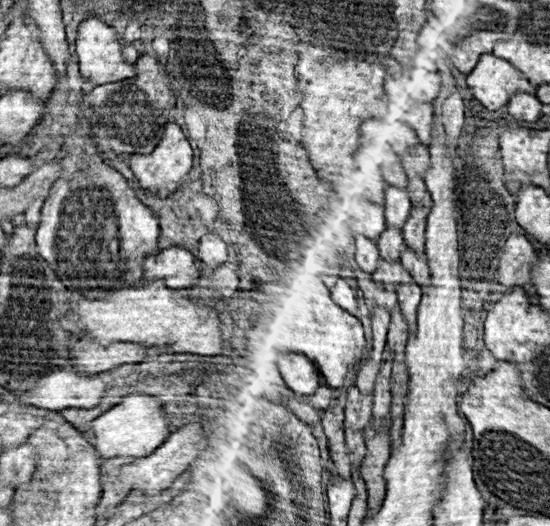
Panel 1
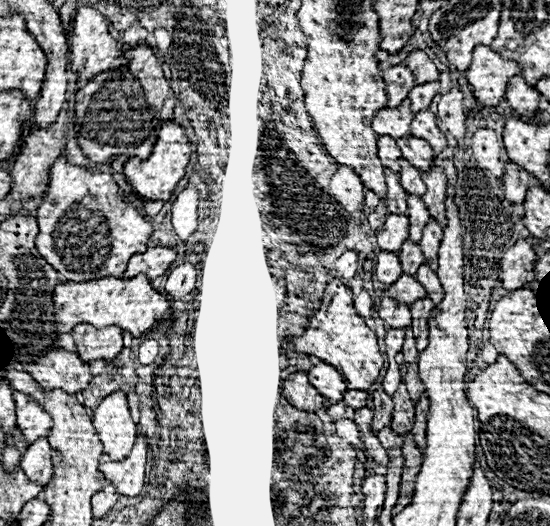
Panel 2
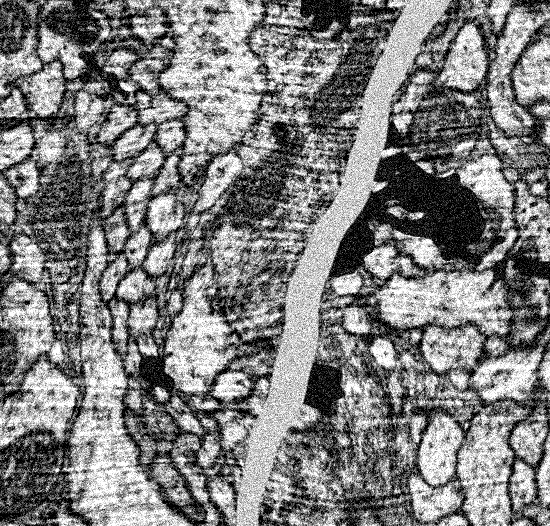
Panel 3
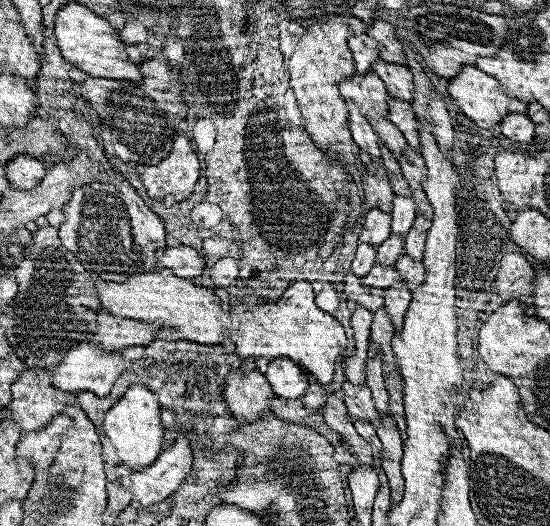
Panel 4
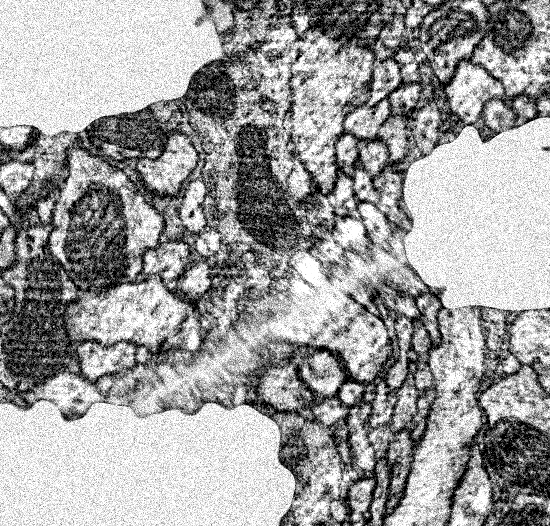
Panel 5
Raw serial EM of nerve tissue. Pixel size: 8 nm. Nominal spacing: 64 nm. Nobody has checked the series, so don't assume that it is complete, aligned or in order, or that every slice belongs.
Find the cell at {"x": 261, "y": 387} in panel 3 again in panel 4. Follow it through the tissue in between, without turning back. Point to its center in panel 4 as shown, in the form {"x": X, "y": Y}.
{"x": 250, "y": 396}

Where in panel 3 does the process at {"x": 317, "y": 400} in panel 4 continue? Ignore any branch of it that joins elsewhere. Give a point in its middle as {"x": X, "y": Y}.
{"x": 206, "y": 403}

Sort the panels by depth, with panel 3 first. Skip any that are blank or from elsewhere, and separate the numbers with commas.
3, 2, 5, 1, 4

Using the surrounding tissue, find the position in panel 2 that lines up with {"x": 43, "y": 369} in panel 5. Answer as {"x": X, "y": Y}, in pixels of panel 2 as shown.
{"x": 48, "y": 347}

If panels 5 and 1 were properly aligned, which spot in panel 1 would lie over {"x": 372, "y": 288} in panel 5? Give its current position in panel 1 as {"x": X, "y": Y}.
{"x": 360, "y": 291}

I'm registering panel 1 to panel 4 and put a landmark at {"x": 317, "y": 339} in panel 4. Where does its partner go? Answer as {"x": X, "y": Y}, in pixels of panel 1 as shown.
{"x": 336, "y": 339}

